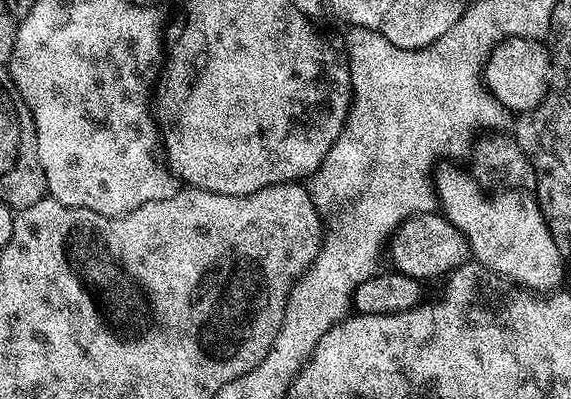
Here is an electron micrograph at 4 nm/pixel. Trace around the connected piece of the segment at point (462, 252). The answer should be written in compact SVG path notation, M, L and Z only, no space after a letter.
M444 213L417 214L406 219L391 238L393 262L396 273L412 278L428 280L441 278L453 273L458 266L470 261L471 251L465 234L455 224L449 222Z

